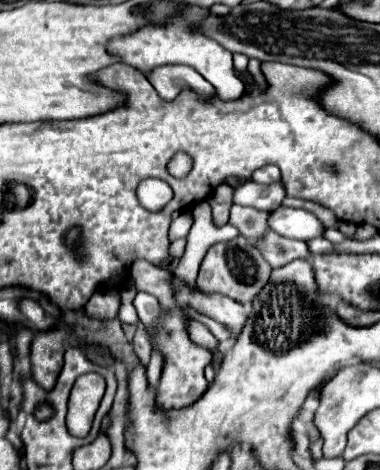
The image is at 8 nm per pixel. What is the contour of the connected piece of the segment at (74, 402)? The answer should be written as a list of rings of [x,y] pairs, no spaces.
[[[90,372],[90,378],[82,378],[82,384],[78,378],[70,392],[66,424],[68,424],[70,434],[74,434],[74,436],[88,436],[94,414],[104,396],[104,388],[106,388],[104,378],[100,374],[94,374],[94,378],[92,378],[92,374],[94,372]]]

